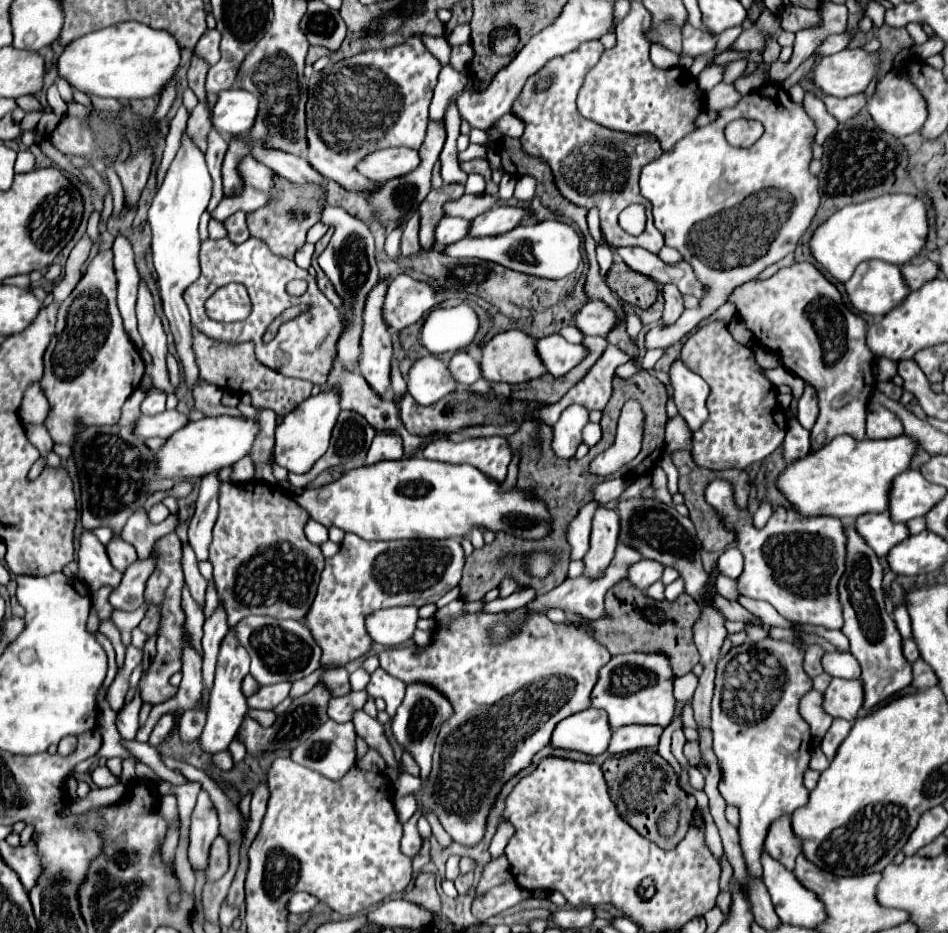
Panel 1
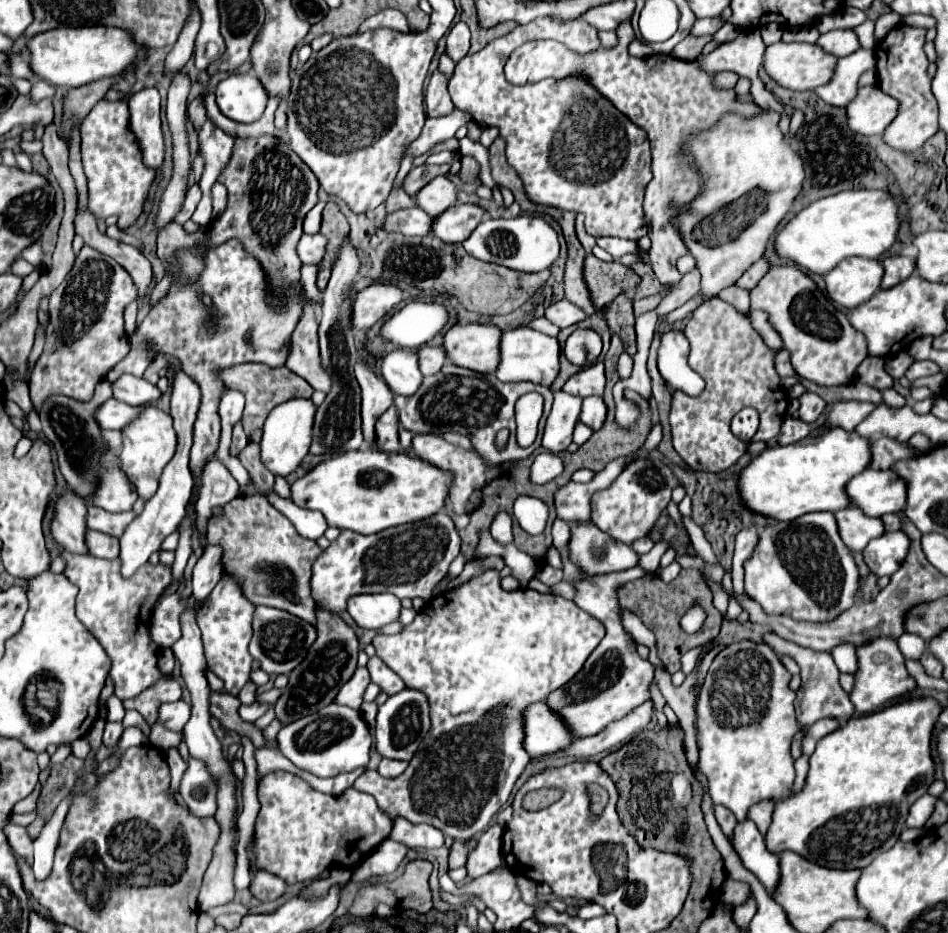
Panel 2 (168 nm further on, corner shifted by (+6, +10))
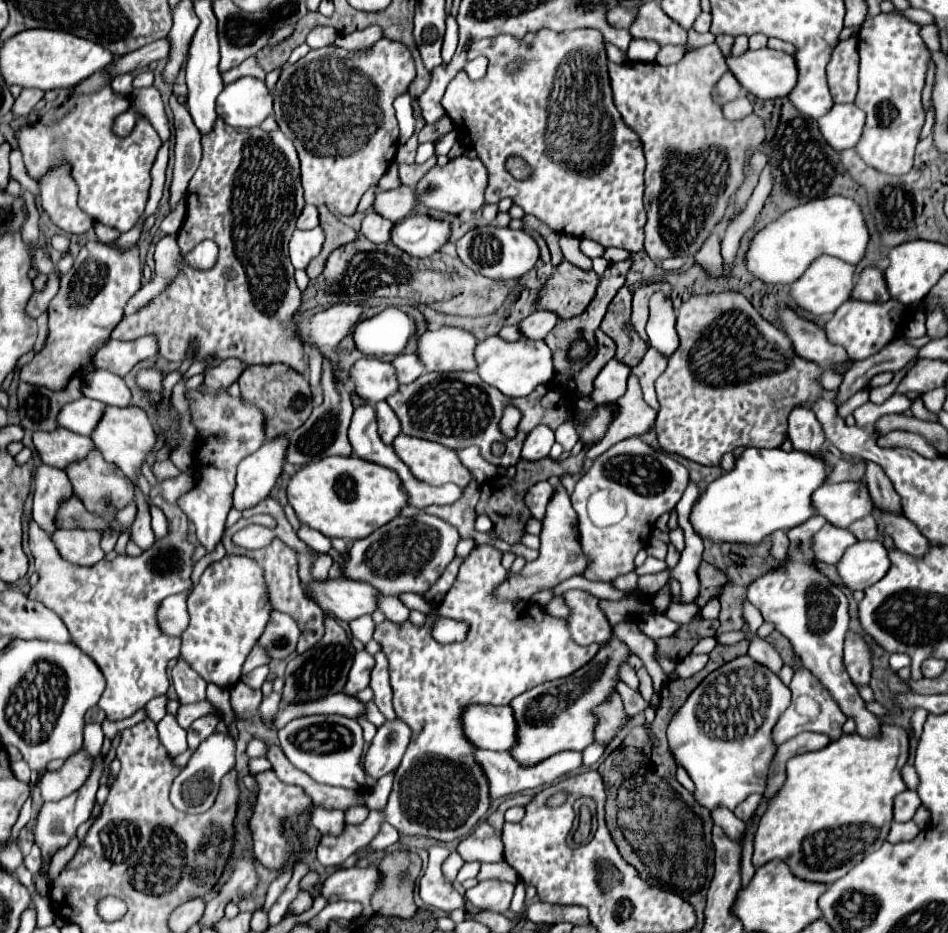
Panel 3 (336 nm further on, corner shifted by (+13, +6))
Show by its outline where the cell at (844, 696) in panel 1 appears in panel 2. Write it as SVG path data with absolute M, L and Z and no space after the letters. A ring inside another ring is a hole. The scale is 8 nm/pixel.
M768 632L764 634L764 642L770 644L776 654L788 654L792 656L798 666L800 666L800 676L802 676L802 686L798 690L798 698L796 698L796 716L798 716L798 722L800 726L810 726L814 724L816 720L820 718L838 718L838 720L848 720L852 714L854 714L854 706L848 698L848 692L840 686L840 670L832 658L830 652L816 652L816 650L810 650L810 648L802 648L790 640L784 640L784 638L778 638L776 634Z

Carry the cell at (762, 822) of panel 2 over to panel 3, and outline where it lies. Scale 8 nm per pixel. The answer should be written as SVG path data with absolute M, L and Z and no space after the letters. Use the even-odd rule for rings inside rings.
M751 794L747 800L743 800L743 802L735 808L735 814L737 814L743 822L747 822L747 820L751 818L751 814L757 810L759 798L761 798L761 794Z

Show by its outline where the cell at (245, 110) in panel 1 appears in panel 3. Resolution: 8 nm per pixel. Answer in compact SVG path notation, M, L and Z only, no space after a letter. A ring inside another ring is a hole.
M239 78L223 88L217 98L217 114L237 128L255 128L273 114L273 98L263 80Z

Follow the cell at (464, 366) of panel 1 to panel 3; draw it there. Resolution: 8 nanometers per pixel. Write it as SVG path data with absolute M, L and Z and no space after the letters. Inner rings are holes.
M399 354L391 360L391 366L395 366L399 384L411 384L425 372L425 366L415 354Z

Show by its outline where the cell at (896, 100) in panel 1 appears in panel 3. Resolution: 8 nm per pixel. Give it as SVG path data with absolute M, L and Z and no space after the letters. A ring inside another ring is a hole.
M835 104L831 112L817 120L819 132L833 150L853 148L863 132L865 114L855 104Z

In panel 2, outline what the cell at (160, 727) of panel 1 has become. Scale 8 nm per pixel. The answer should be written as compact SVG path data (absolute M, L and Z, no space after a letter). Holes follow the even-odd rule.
M184 700L166 702L158 708L158 722L168 730L182 732L188 718L190 718L190 706Z

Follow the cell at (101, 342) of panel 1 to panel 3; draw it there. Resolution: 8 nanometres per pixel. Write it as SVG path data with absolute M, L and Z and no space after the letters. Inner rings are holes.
M99 240L87 242L73 268L61 276L61 288L49 304L49 340L47 346L21 368L21 380L51 390L61 390L69 378L83 366L89 350L111 336L111 330L123 318L123 308L129 298L141 288L143 268L139 262L139 248L121 250Z

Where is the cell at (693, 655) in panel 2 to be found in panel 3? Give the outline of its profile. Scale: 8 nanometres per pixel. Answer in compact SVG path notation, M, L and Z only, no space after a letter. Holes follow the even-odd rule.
M714 637L703 638L693 647L691 654L709 654L717 644Z

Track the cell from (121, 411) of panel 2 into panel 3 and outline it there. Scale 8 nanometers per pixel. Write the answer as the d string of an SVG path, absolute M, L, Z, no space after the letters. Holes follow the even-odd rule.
M79 398L77 402L69 402L59 412L59 426L75 434L89 436L99 424L103 408L105 408L103 402L95 402L91 398Z

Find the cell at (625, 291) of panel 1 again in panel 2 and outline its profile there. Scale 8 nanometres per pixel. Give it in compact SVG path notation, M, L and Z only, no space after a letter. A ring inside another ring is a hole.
M588 254L586 258L586 284L592 294L592 302L596 306L610 304L616 296L622 292L634 292L634 288L640 284L640 278L636 272L628 266L622 266L620 262L602 262L594 254Z

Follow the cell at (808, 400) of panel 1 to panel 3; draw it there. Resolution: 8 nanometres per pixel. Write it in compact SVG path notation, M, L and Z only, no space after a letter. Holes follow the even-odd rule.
M795 408L789 414L789 438L793 442L793 448L803 448L805 454L811 456L823 454L825 444L823 428L819 426L815 414L809 412L807 408Z

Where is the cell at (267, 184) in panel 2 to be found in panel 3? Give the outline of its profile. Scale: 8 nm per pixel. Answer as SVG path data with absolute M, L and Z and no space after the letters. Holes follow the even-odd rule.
M221 118L215 120L215 130L211 130L211 134L201 134L201 146L203 160L187 188L187 216L177 234L177 244L185 254L201 240L209 238L219 246L217 264L211 270L181 268L181 274L169 284L169 288L139 312L125 316L115 326L111 338L135 340L151 334L159 342L159 354L171 362L181 362L189 342L197 340L197 360L215 354L217 358L237 358L247 366L285 362L297 372L303 372L307 366L303 362L303 342L295 338L295 324L289 322L301 304L301 290L295 284L287 250L295 230L295 220L303 210L297 150L281 130L237 130L227 126Z

